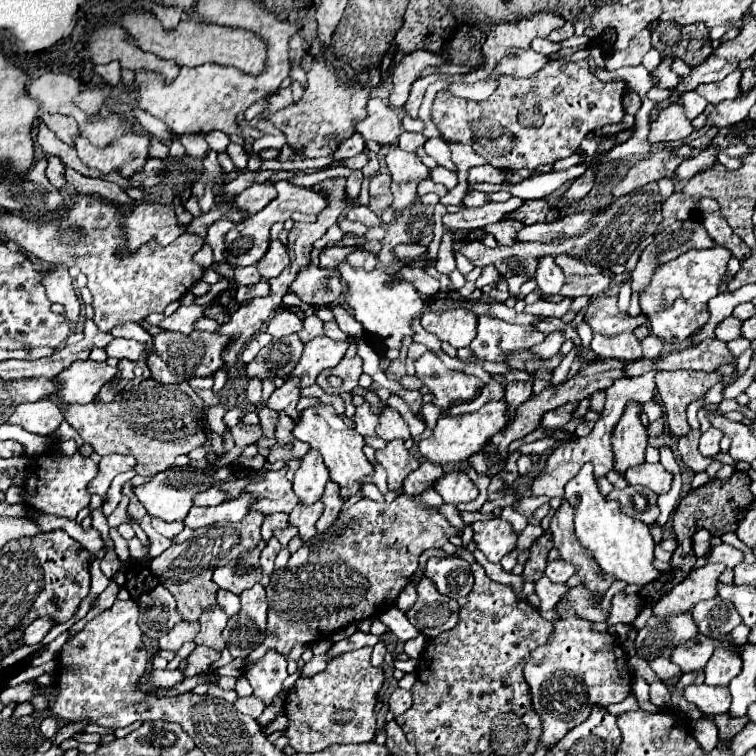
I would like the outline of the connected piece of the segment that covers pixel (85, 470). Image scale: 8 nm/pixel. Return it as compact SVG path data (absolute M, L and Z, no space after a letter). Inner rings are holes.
M50 447L30 463L30 473L24 481L24 503L40 513L50 513L66 519L76 519L78 511L90 503L88 483L98 473L98 465L90 457L82 457L76 451L72 457L64 455L58 447Z

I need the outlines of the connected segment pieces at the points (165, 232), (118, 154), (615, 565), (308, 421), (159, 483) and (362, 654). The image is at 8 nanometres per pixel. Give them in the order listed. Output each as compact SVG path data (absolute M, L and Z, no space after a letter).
M140 203L126 217L126 247L122 251L136 251L140 245L156 239L160 245L172 243L186 231L188 225L180 225L170 205Z
M126 131L120 139L114 139L108 147L94 147L86 137L76 137L76 151L84 165L96 167L102 173L122 169L124 177L134 175L148 159L148 137L134 131Z
M586 463L580 473L566 483L566 497L564 497L576 511L576 535L584 547L588 547L602 567L602 573L614 575L626 583L646 585L660 577L660 571L652 567L654 561L654 541L648 531L648 525L620 513L620 503L606 499L594 477L592 463Z
M320 403L320 405L304 409L298 415L298 421L294 425L294 437L298 437L300 441L308 441L312 449L320 449L324 463L330 471L330 479L342 487L344 499L348 499L350 495L360 491L360 487L362 487L362 483L358 483L360 477L374 473L370 461L362 453L364 437L352 429L352 419L348 419L346 415L336 415L332 405Z
M186 467L182 475L184 479L176 481L176 477L176 469L168 469L154 475L150 483L134 487L134 495L146 507L150 517L182 521L192 507L192 497L214 485L210 471L194 471Z
M370 647L354 649L334 657L328 667L314 677L300 677L294 687L286 693L284 713L288 717L288 725L284 735L288 737L288 745L292 745L298 753L316 753L334 743L366 743L376 735L376 695L384 683L382 667L370 665Z

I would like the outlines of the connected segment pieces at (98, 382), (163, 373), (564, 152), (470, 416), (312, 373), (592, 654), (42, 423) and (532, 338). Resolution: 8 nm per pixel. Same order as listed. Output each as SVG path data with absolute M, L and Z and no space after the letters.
M76 361L58 375L62 403L90 403L98 391L118 375L116 367L96 361Z
M162 331L154 335L154 353L148 357L148 367L152 371L154 381L158 383L182 383L190 377L210 377L220 367L224 367L224 351L228 347L228 335L208 333L208 331L192 331L190 335Z
M548 61L540 71L528 75L528 77L512 77L512 75L500 75L498 89L486 99L486 101L468 101L458 99L448 91L440 91L436 95L436 105L432 119L438 125L440 133L448 141L468 143L476 153L484 155L490 165L502 169L502 171L516 171L516 169L536 169L542 163L554 163L558 159L570 157L576 153L580 141L586 137L588 131L600 129L608 123L618 123L624 117L622 97L626 91L626 83L602 83L598 77L594 77L588 71L588 61L576 61L576 63L560 63L560 61Z
M506 399L500 401L488 401L486 405L482 405L478 411L474 413L464 413L464 415L442 415L432 431L432 435L428 439L422 439L418 449L420 455L430 459L432 463L444 465L444 463L458 463L458 461L466 461L470 455L474 455L476 451L482 449L482 445L496 433L500 433L506 425L508 425L508 403Z
M326 335L308 341L304 345L300 363L292 371L292 375L300 377L300 387L312 385L322 371L336 367L342 361L348 345L350 341L334 341Z
M562 603L554 607L554 613L558 615L556 621L552 621L554 631L552 639L548 643L536 647L532 651L532 657L524 665L524 679L530 685L530 695L532 695L532 707L542 719L542 737L538 743L538 749L552 749L554 743L558 743L572 727L584 723L588 719L590 709L594 705L610 705L610 703L620 703L632 693L632 673L628 671L626 663L626 653L616 639L608 633L600 633L592 629L592 623L578 617L574 609L564 609Z
M42 399L36 403L20 403L16 405L16 411L8 419L10 425L20 425L22 429L36 433L36 435L52 435L60 423L64 421L64 415L56 401Z
M480 315L478 335L468 345L468 349L478 359L506 363L508 369L526 371L526 361L540 359L530 351L532 345L538 345L544 339L546 335L540 333L536 327L518 327L488 315Z

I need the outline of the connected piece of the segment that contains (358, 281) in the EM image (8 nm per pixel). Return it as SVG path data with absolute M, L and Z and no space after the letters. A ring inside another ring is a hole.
M342 261L338 267L340 277L344 279L348 291L346 291L346 305L352 309L354 319L364 325L366 331L378 335L386 347L400 349L404 337L412 337L414 331L410 327L412 317L424 307L418 291L408 283L400 281L396 285L388 285L392 275L388 275L384 269L376 267L374 271L364 271L360 267L352 267L346 261ZM386 275L386 277L382 277Z

